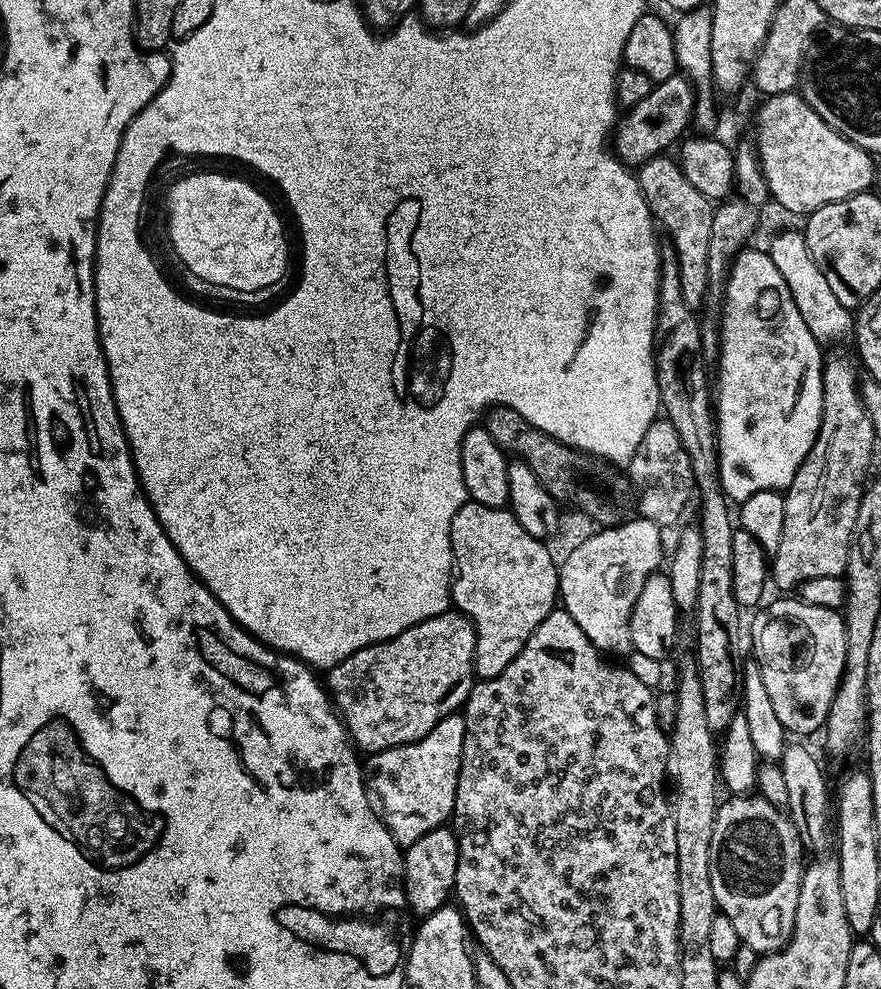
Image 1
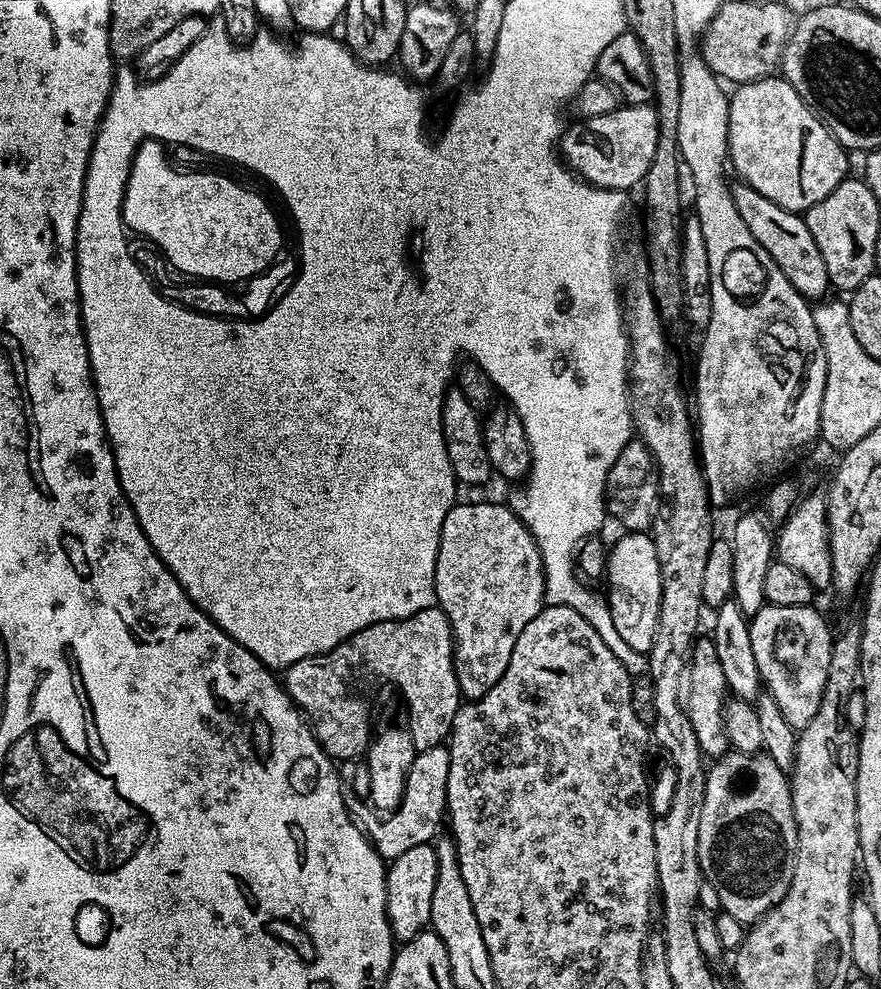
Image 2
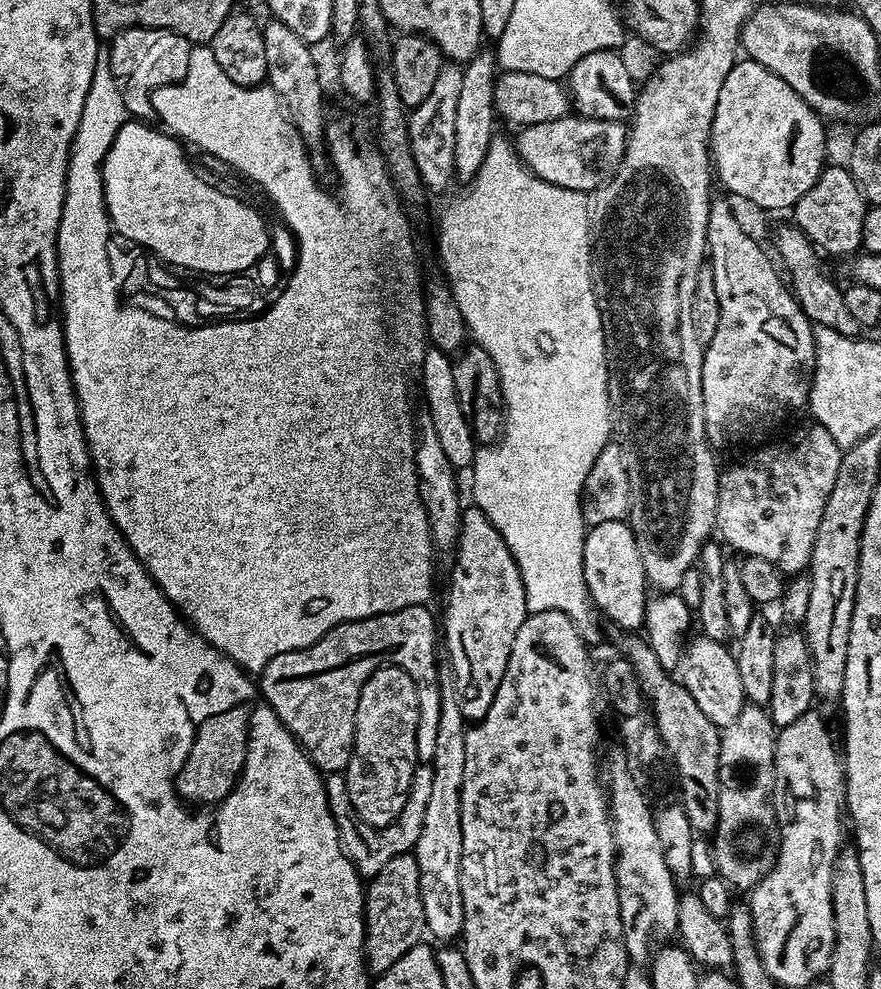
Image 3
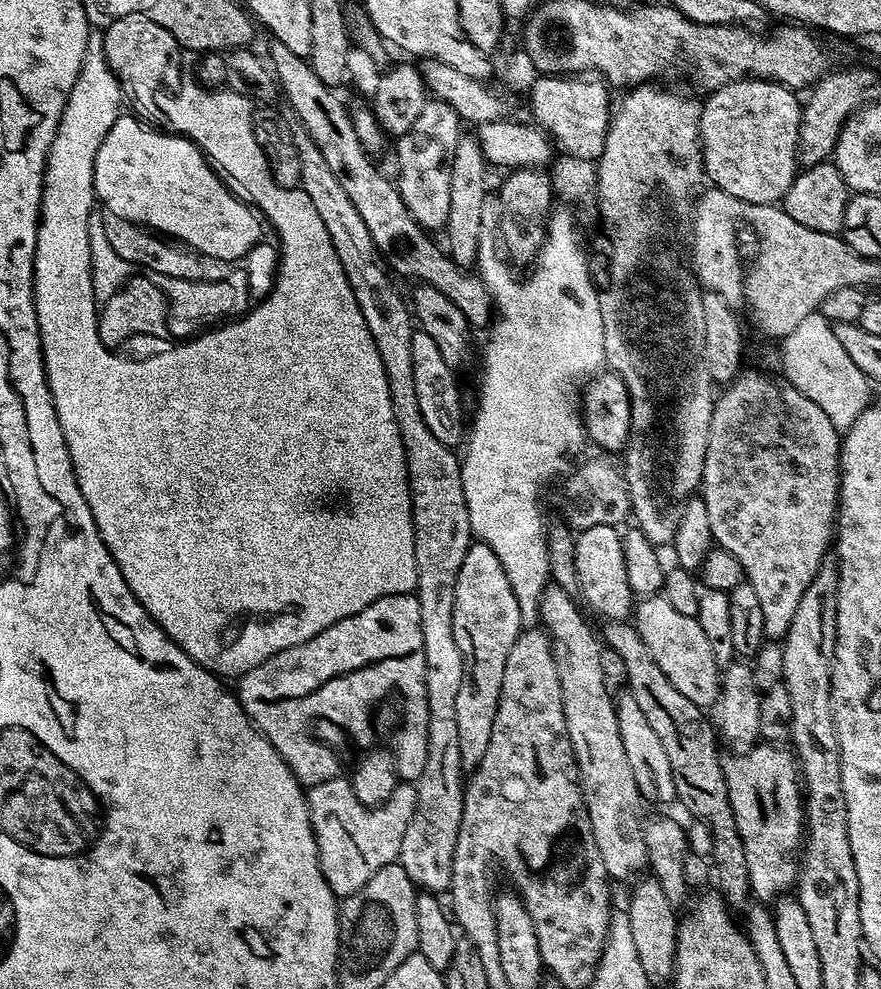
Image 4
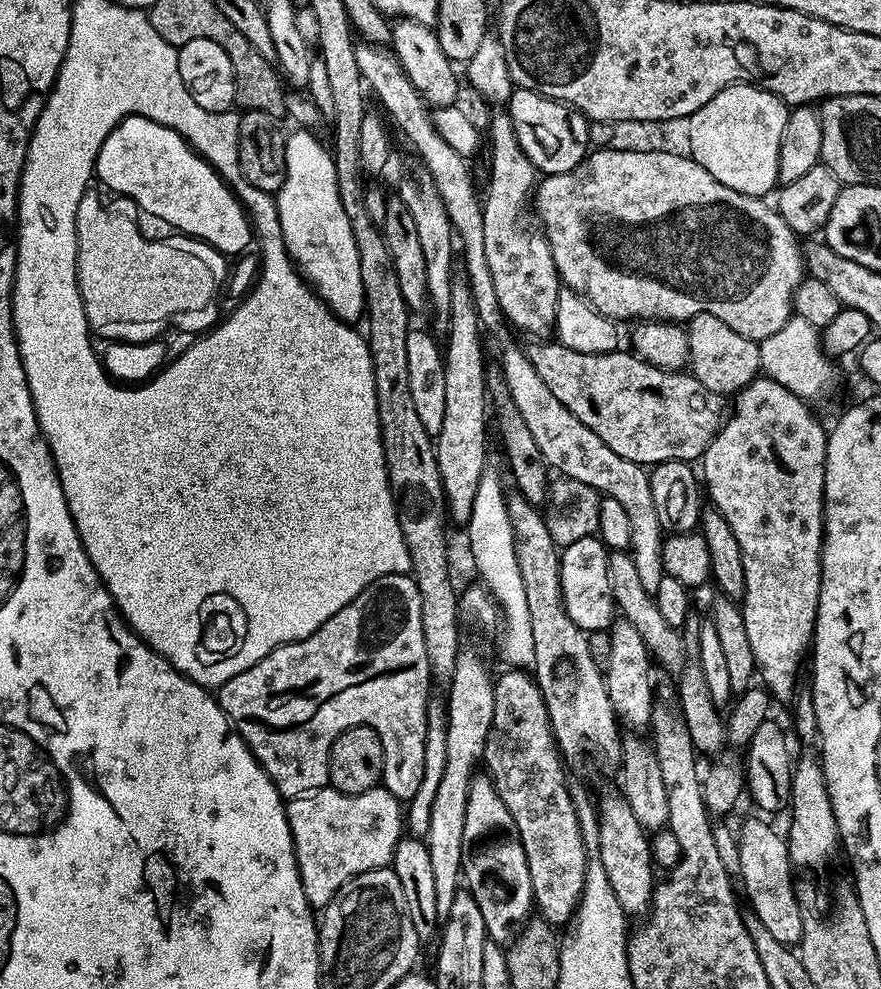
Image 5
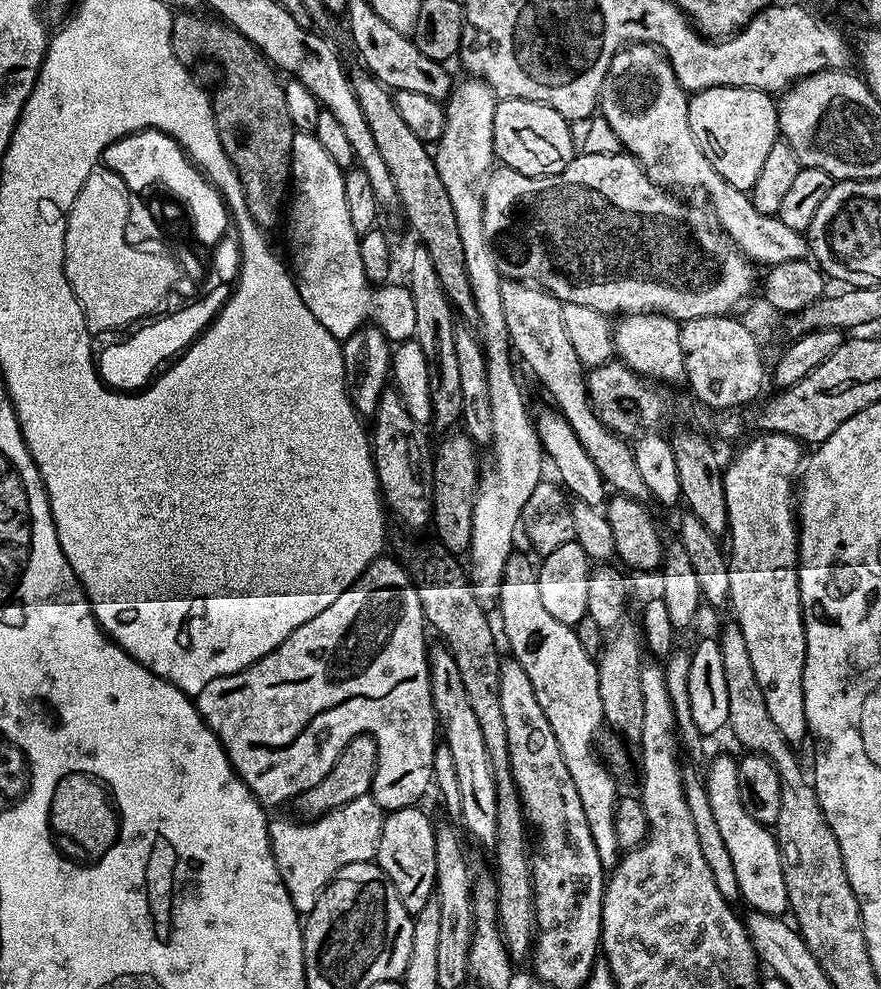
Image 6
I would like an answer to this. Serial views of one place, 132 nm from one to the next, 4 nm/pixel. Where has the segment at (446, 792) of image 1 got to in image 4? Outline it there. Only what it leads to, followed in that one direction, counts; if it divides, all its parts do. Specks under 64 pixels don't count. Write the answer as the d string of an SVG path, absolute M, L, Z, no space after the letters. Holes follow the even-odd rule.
M343 775L335 776L330 782L318 782L318 786L307 789L306 795L320 869L337 898L362 890L382 866L399 861L402 837L416 805L416 789L411 783L397 783L384 804L376 807L360 802L352 789L351 779Z

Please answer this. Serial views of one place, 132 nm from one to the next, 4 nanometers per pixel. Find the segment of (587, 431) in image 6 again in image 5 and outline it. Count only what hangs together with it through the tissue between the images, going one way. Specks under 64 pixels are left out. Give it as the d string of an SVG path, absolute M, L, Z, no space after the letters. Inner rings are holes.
M496 110L492 116L492 121L488 124L488 132L486 128L486 148L489 148L488 152L488 164L492 169L488 172L488 197L483 197L482 203L484 206L484 217L482 218L482 226L486 230L486 262L490 266L490 275L494 282L494 291L498 293L498 306L502 306L504 311L505 321L509 325L512 324L516 328L525 328L529 332L529 337L532 338L544 338L547 337L547 332L551 333L556 326L556 315L558 314L558 302L560 301L560 294L562 291L562 281L558 270L556 269L556 263L554 262L554 254L550 250L550 242L548 241L548 235L544 233L544 229L537 217L534 215L533 200L534 193L536 191L536 185L538 183L538 173L536 167L530 162L530 158L526 158L526 154L522 150L522 146L518 144L518 134L514 134L514 122L509 118L507 111Z

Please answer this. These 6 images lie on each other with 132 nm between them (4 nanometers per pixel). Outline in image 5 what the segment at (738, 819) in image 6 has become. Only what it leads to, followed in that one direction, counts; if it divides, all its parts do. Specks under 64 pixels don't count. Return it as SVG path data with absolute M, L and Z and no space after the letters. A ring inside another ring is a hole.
M758 818L748 819L738 830L739 853L741 855L740 882L744 884L749 907L766 930L773 934L778 942L794 946L799 943L802 930L802 907L797 901L794 865L789 858L787 839L768 824Z

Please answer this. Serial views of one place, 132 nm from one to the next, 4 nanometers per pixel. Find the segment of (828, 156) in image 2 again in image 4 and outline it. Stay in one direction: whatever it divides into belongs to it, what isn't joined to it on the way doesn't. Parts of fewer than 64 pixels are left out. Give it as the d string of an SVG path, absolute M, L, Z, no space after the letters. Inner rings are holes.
M745 78L735 80L733 84L727 84L715 89L712 96L707 101L703 101L700 109L700 147L704 149L704 171L707 179L717 188L721 188L726 194L734 194L734 198L742 198L746 202L755 204L776 204L783 201L784 196L790 190L798 171L798 161L796 158L796 147L798 146L798 130L800 129L800 109L801 101L796 101L797 93L791 88L785 88L783 84L774 84L771 80L758 80L755 78Z

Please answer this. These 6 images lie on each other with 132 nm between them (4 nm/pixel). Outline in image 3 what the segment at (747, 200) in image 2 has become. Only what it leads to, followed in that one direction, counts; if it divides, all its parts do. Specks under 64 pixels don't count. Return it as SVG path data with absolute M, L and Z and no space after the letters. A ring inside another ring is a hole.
M787 223L777 226L772 240L776 243L777 253L775 252L775 255L778 260L778 255L780 255L781 261L779 260L779 263L782 268L782 263L784 263L785 269L783 268L783 271L790 281L793 296L800 303L800 309L806 314L806 318L812 321L813 325L838 330L838 334L856 336L861 331L861 327L858 322L854 322L854 318L850 318L850 309L846 307L844 288L841 285L836 285L828 277L828 272L824 269L823 264L825 261L816 245L809 240L808 235L802 229L797 228L795 223Z

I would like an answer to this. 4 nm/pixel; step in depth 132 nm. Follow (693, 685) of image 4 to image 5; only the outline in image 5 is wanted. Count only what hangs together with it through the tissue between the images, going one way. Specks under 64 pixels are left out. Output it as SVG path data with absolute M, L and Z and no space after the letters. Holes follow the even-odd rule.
M624 550L609 551L608 569L610 570L612 597L616 599L616 607L623 619L630 621L634 630L638 630L638 634L642 634L642 642L646 642L649 653L659 667L661 664L666 671L672 672L672 674L679 673L686 659L684 637L677 629L670 626L670 622L666 622L666 618L662 618L656 605L656 597L646 590L646 586L642 586L642 582L638 578L638 569L634 567L631 555Z

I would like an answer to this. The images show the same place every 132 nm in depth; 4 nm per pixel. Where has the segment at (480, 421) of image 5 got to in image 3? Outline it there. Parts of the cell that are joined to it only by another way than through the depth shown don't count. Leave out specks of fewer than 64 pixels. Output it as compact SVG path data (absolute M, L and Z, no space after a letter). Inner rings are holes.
M488 46L481 47L474 58L470 58L463 65L462 87L456 107L454 125L454 170L457 181L471 182L475 180L486 154L490 150L492 137L497 135L498 117L496 115L496 103L494 102L494 90L498 75L498 61L496 53Z

